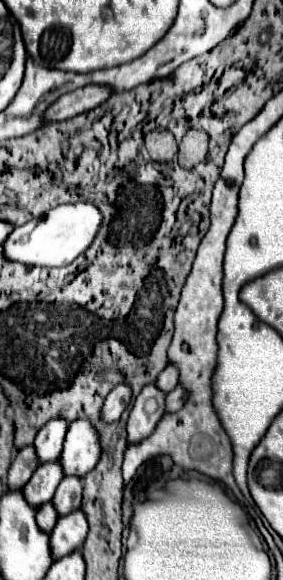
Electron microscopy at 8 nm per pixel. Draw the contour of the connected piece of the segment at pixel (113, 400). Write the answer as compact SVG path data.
M121 383L121 385L115 385L115 389L107 395L105 399L105 405L103 405L103 419L107 423L111 421L117 421L121 417L121 413L127 409L129 401L131 401L131 387L127 383Z

